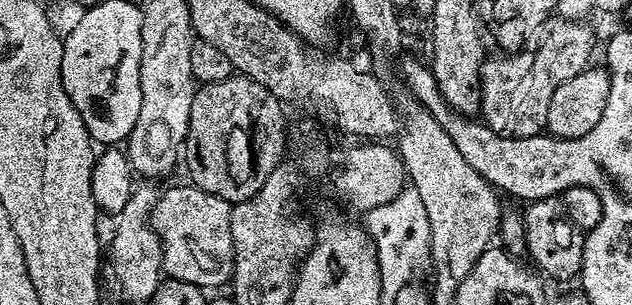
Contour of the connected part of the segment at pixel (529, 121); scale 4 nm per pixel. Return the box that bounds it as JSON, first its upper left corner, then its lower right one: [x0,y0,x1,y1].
[481,17,595,137]

